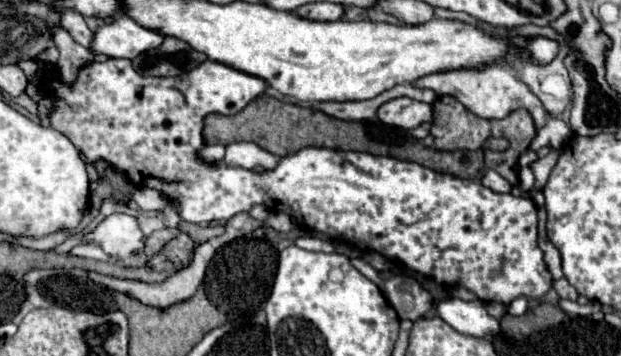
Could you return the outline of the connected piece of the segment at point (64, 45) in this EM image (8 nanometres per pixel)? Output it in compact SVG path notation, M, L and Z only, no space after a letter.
M49 24L49 28L53 30L51 40L59 50L59 62L57 62L59 78L63 78L65 82L73 82L79 68L83 68L87 62L93 62L93 54L85 46L77 44L63 28L53 24Z

